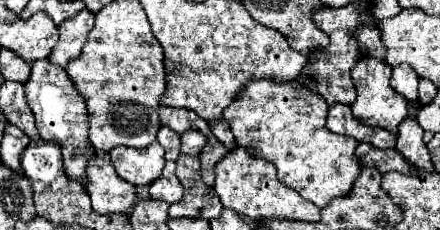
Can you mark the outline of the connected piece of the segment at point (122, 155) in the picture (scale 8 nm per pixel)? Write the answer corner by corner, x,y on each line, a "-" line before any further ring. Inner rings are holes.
153,141
145,149
113,147
109,151
109,157
117,175
137,187
151,185
157,177
161,177
165,165
163,149
157,141

